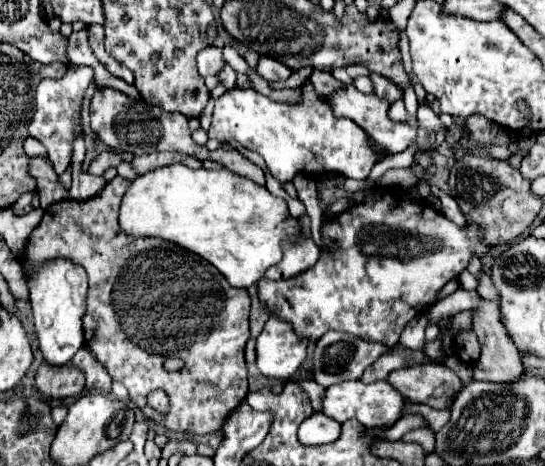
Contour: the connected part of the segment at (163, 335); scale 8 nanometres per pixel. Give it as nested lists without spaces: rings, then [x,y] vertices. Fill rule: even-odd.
[[[116,176],[98,196],[90,200],[62,200],[48,206],[40,226],[28,240],[26,260],[28,264],[38,266],[38,262],[66,258],[86,268],[90,280],[88,310],[84,316],[86,346],[106,366],[112,380],[118,380],[128,388],[130,398],[148,418],[178,432],[218,432],[226,418],[242,404],[248,394],[244,344],[250,338],[250,296],[246,290],[232,288],[210,262],[174,242],[126,236],[118,224],[118,210],[128,186],[130,180]],[[166,358],[182,358],[186,366],[178,372],[168,372],[164,368]],[[154,390],[166,392],[170,400],[170,410],[166,414],[152,410],[152,406],[146,402],[148,394]]]

